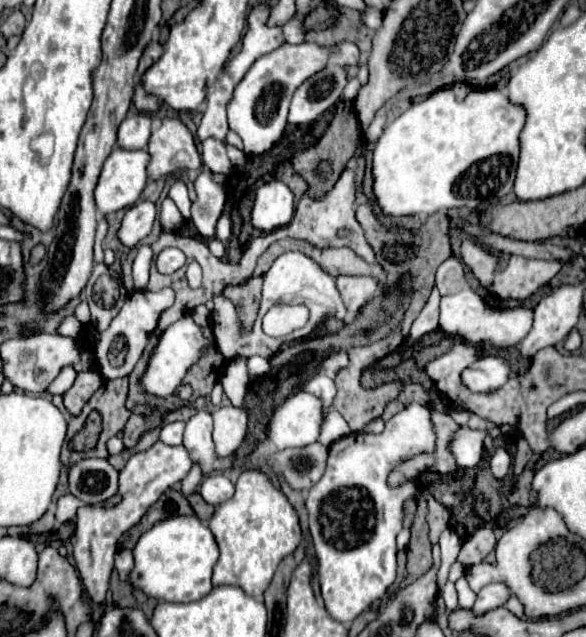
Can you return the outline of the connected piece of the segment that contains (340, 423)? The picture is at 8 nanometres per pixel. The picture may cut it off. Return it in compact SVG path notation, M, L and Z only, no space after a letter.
M327 409L325 411L325 423L321 427L321 437L319 443L329 447L331 443L335 443L337 439L341 439L343 435L349 435L349 425L345 423L345 419L341 419L341 415L335 409Z

